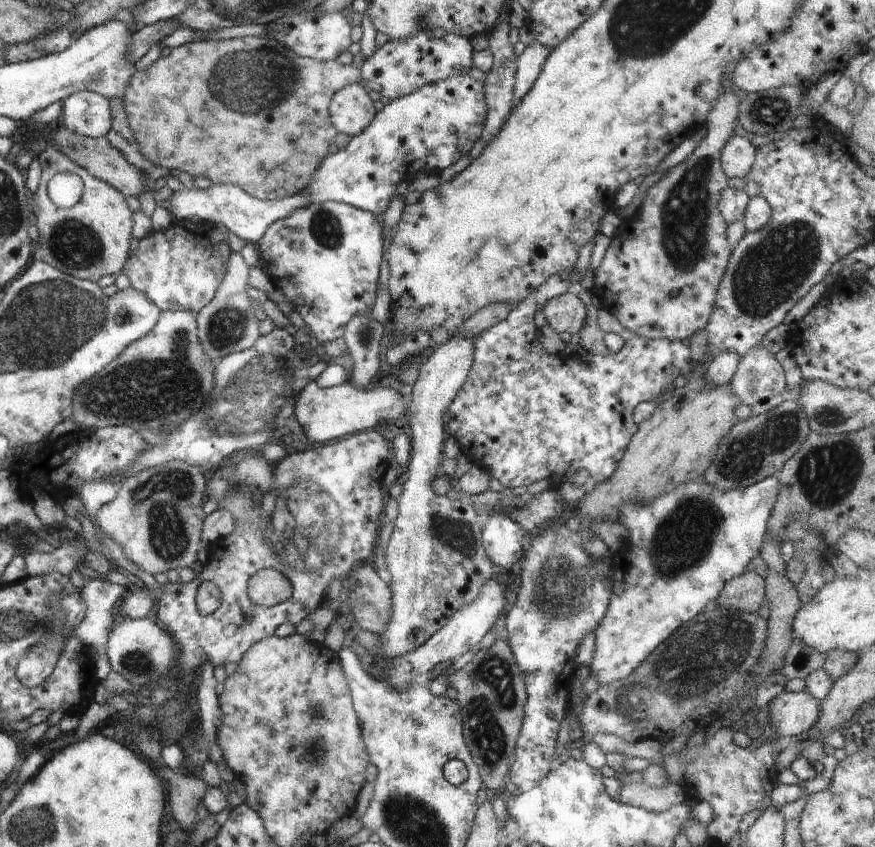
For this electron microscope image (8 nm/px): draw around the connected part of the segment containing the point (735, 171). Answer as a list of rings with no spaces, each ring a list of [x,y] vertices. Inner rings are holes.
[[[734,134],[721,151],[721,168],[727,179],[745,179],[754,165],[756,152],[748,138]]]

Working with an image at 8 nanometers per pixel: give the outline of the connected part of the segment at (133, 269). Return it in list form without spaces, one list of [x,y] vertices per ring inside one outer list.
[[[176,221],[167,230],[152,231],[142,238],[121,271],[129,279],[130,288],[143,293],[160,311],[197,314],[214,298],[230,257],[225,242],[213,241],[203,232],[200,224]]]

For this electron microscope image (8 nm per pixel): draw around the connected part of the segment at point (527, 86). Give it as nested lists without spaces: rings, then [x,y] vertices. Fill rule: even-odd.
[[[535,42],[535,44],[526,47],[519,57],[516,57],[517,70],[515,73],[512,110],[532,89],[534,82],[539,78],[549,52],[550,50]]]

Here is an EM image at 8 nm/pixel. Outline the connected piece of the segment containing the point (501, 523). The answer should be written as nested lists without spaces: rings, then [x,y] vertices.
[[[486,515],[486,524],[481,528],[481,542],[486,555],[498,570],[517,569],[524,554],[526,531],[505,515]]]

